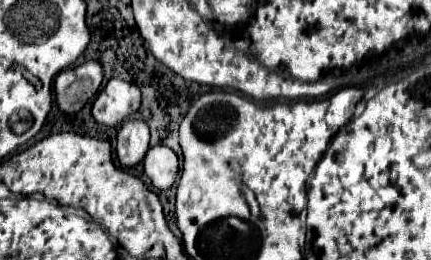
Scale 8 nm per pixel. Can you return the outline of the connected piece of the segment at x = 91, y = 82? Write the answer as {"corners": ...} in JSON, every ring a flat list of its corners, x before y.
{"corners":[[84,62,72,70,64,70,54,80,56,104,66,114,76,114,84,108,86,100,94,98,102,84,102,66,100,62]]}

